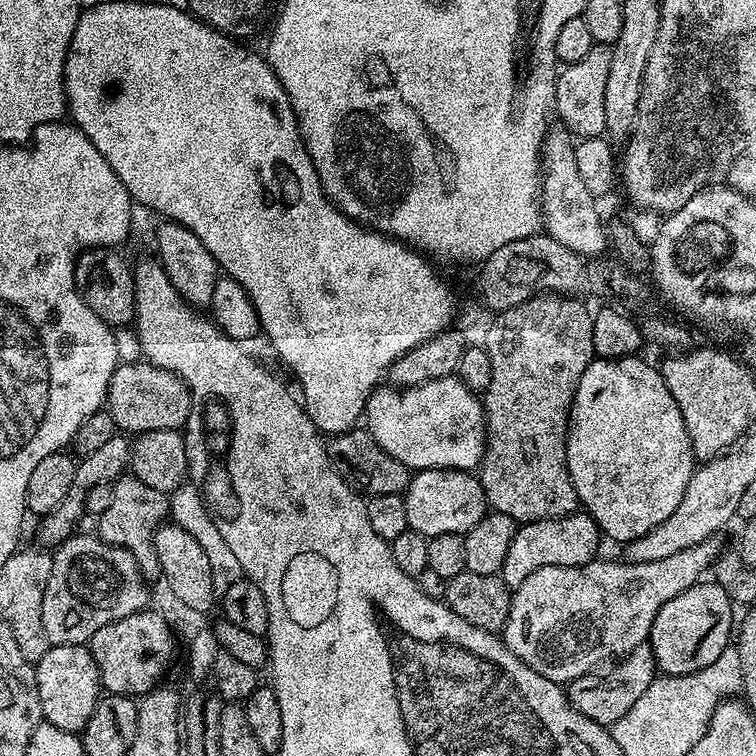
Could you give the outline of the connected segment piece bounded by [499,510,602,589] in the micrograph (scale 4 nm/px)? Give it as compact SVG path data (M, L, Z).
M583 510L571 516L559 516L557 520L533 520L519 525L506 553L506 562L500 567L499 575L504 577L508 587L515 589L540 567L578 567L591 561L600 548L602 533L594 518Z

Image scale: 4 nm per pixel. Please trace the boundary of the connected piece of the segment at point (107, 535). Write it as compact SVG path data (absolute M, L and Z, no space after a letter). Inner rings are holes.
M125 474L111 485L110 507L98 518L98 535L107 544L125 548L138 562L145 581L152 582L160 576L160 563L154 546L154 534L169 515L169 497L146 486L136 476Z

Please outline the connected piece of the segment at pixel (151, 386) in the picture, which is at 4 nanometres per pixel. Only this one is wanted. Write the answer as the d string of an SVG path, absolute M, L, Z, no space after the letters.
M148 361L128 362L117 365L108 387L107 411L115 420L117 429L126 434L139 434L150 430L180 430L192 413L192 396L180 391L180 376L172 371L162 370Z

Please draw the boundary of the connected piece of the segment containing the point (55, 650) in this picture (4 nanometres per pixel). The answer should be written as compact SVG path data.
M54 644L40 660L35 661L34 667L43 719L58 726L58 730L83 733L102 695L98 666L91 651L82 644Z

